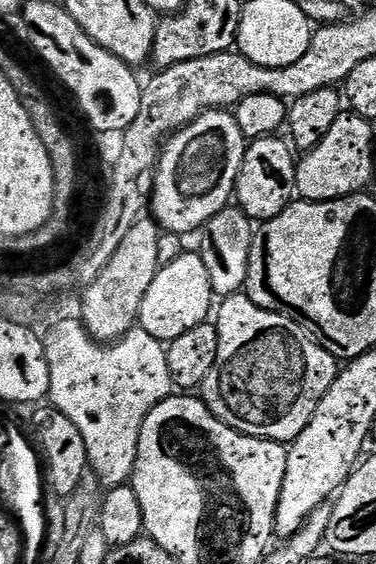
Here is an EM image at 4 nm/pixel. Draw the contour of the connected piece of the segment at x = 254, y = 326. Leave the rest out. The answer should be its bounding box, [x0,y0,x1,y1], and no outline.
[202,294,338,445]

